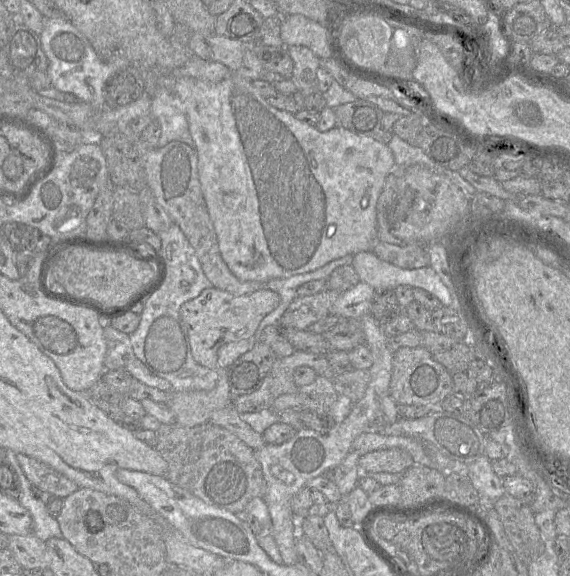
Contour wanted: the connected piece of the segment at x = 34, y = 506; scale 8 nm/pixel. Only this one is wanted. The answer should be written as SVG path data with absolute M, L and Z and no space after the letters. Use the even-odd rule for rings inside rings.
M18 465L16 472L21 483L18 500L32 517L32 533L44 542L50 538L63 538L57 519L49 513L47 505L34 495L33 485Z

